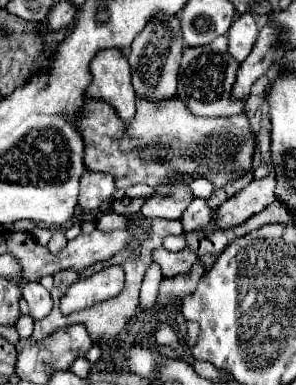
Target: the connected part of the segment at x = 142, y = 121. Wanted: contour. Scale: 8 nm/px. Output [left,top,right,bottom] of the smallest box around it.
[77,97,255,189]

